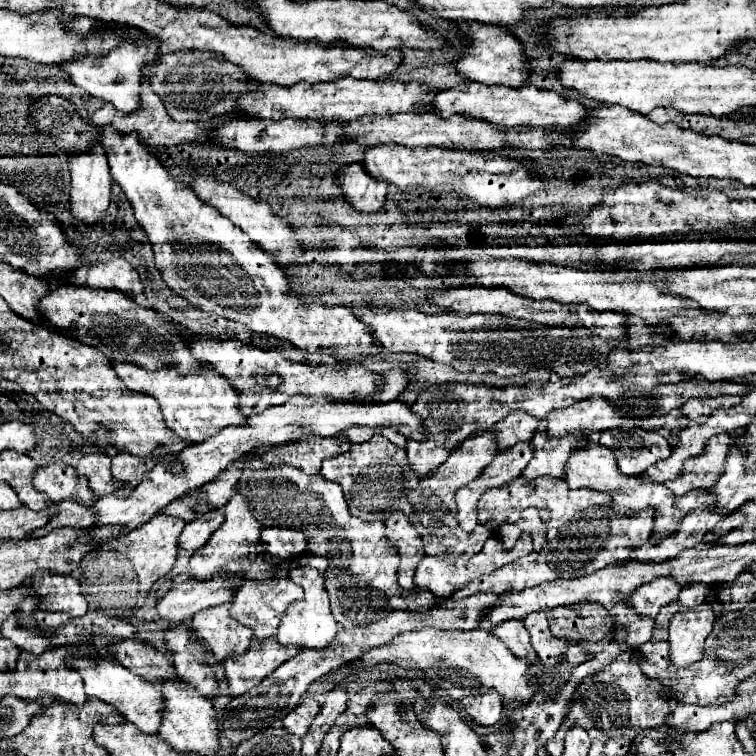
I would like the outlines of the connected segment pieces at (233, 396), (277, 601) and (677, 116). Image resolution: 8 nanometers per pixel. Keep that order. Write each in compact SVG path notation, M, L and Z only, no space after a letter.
M112 362L116 374L124 380L130 390L148 394L158 400L166 424L184 440L202 442L218 432L218 428L230 424L244 424L246 416L238 406L238 392L212 368L206 368L198 374L176 374L174 368L164 368L158 372L148 372L134 362Z
M270 578L268 582L244 580L240 590L236 590L236 594L234 594L230 614L232 614L232 618L236 618L242 624L250 626L258 640L264 640L264 638L268 638L268 636L272 636L276 632L276 628L280 624L280 614L284 612L286 604L290 600L302 598L298 594L302 594L302 588L298 584L294 584L290 578Z
M654 108L648 114L648 118L656 124L670 124L670 122L678 124L678 122L682 122L684 114L680 114L680 110L674 110L674 108Z

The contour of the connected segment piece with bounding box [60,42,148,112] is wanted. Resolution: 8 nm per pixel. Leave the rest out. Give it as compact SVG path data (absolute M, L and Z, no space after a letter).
M124 42L124 46L118 46L116 50L112 50L112 54L106 54L104 58L82 58L76 62L64 62L64 66L60 68L68 74L74 86L114 104L114 108L120 112L132 112L140 104L138 94L140 94L140 80L146 62L146 52L148 46L144 44L138 46L136 42Z

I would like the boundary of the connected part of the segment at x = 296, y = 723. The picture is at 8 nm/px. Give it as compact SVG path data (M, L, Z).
M306 696L294 710L290 710L284 720L282 720L282 728L288 730L290 734L302 738L312 722L312 718L318 714L320 710L320 702L314 696Z

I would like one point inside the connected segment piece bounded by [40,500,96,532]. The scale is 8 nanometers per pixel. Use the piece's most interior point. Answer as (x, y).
(69, 513)

